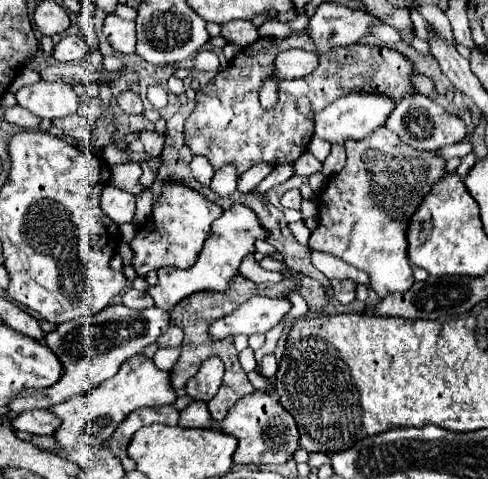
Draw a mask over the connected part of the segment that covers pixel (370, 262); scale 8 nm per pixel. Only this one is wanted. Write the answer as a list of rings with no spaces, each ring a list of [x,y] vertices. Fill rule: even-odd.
[[[379,128],[377,132],[363,140],[347,140],[345,148],[347,148],[345,168],[335,176],[329,176],[325,180],[323,192],[319,194],[317,200],[319,224],[311,232],[309,248],[339,256],[347,264],[363,270],[369,276],[369,288],[377,292],[381,298],[395,292],[407,292],[407,288],[413,286],[411,262],[407,258],[405,240],[407,222],[411,214],[417,210],[423,196],[431,190],[431,184],[445,176],[445,160],[439,158],[435,152],[421,152],[409,148],[399,140],[399,136],[395,136],[395,132],[387,128]]]

